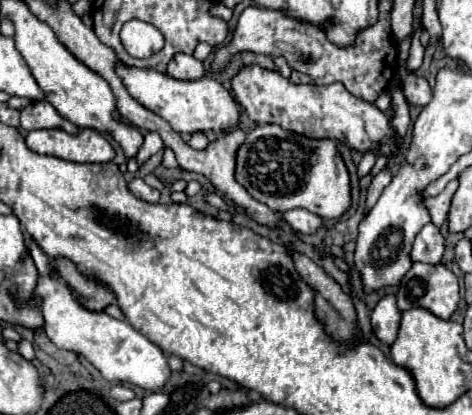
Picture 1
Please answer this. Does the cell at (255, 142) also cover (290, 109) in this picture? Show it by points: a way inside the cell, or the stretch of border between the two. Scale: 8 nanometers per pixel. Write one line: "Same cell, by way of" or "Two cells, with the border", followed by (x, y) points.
Two cells, with the border (253, 125), (277, 124), (277, 126), (281, 126), (285, 130), (303, 134), (303, 136), (308, 136), (309, 138), (330, 138), (331, 140), (338, 141)

